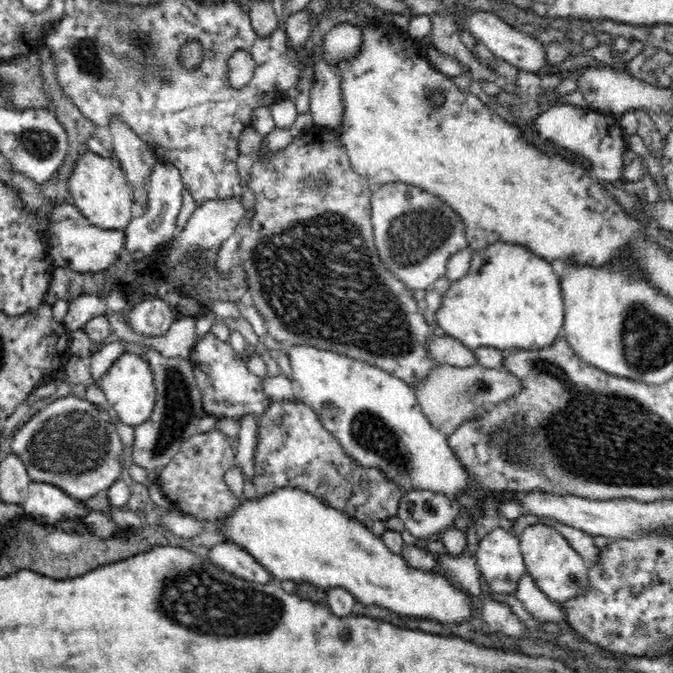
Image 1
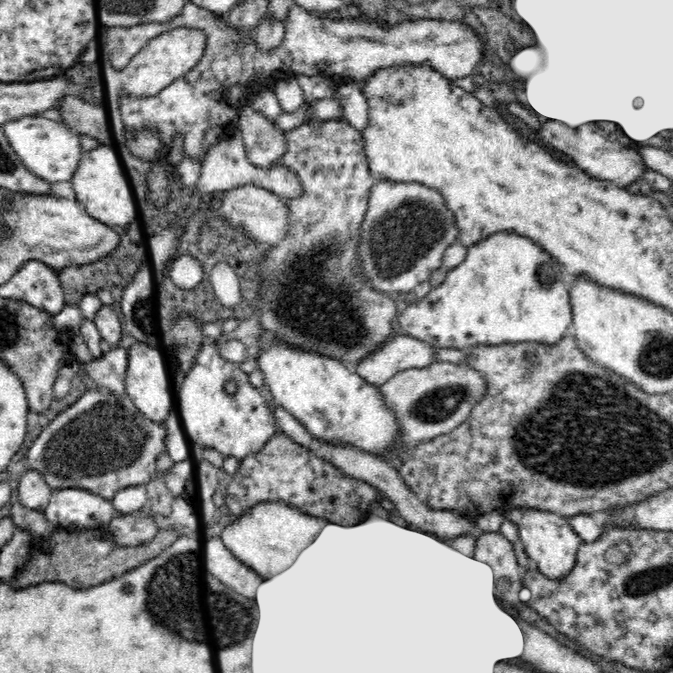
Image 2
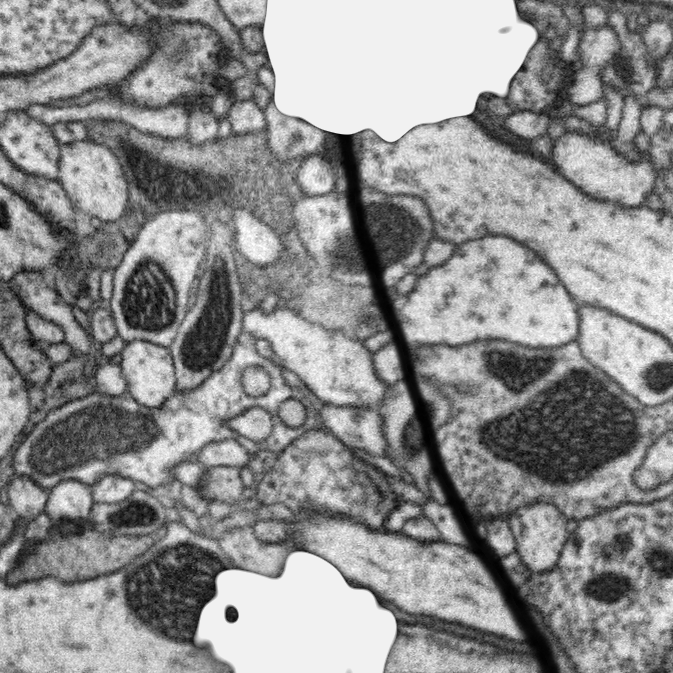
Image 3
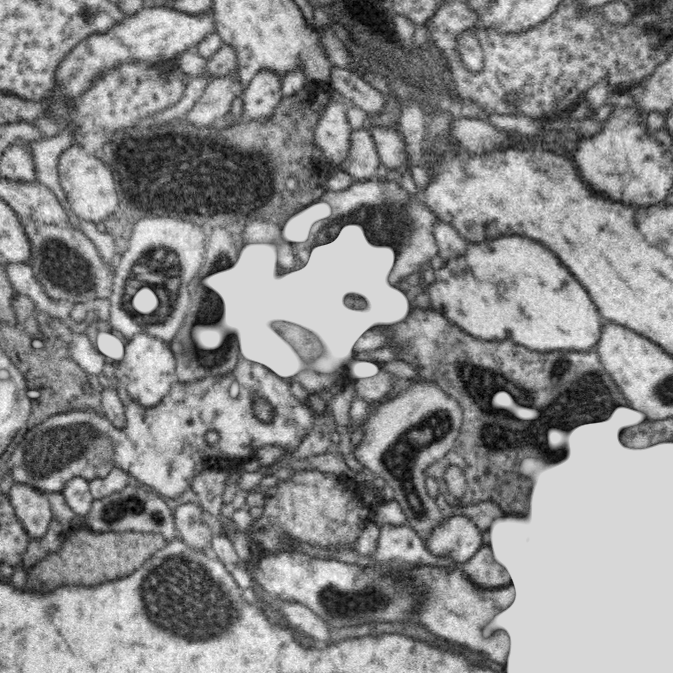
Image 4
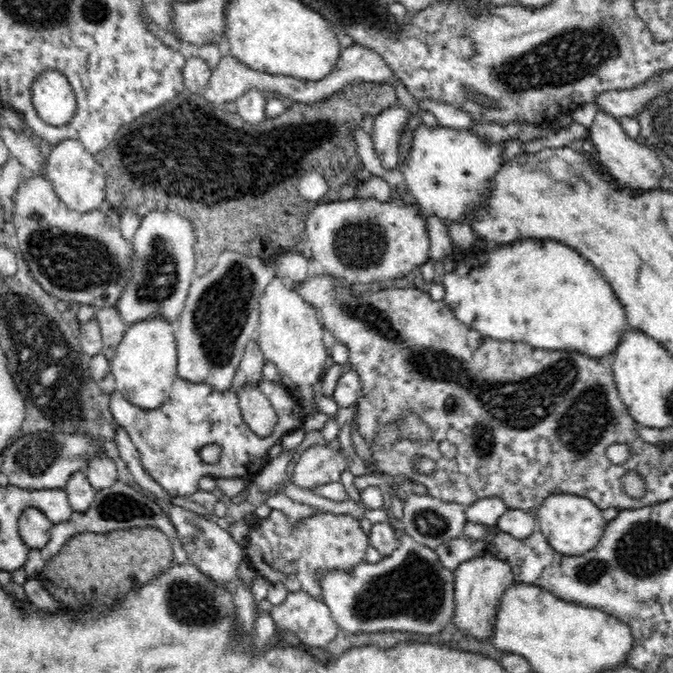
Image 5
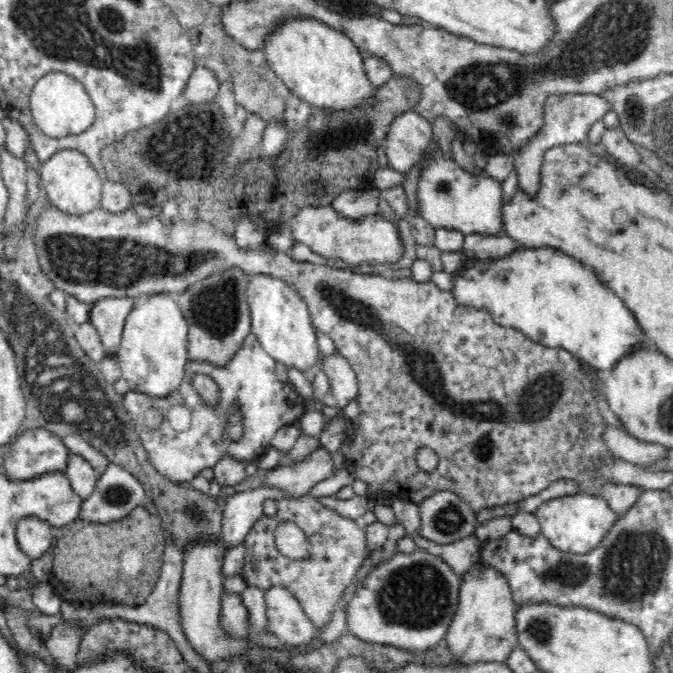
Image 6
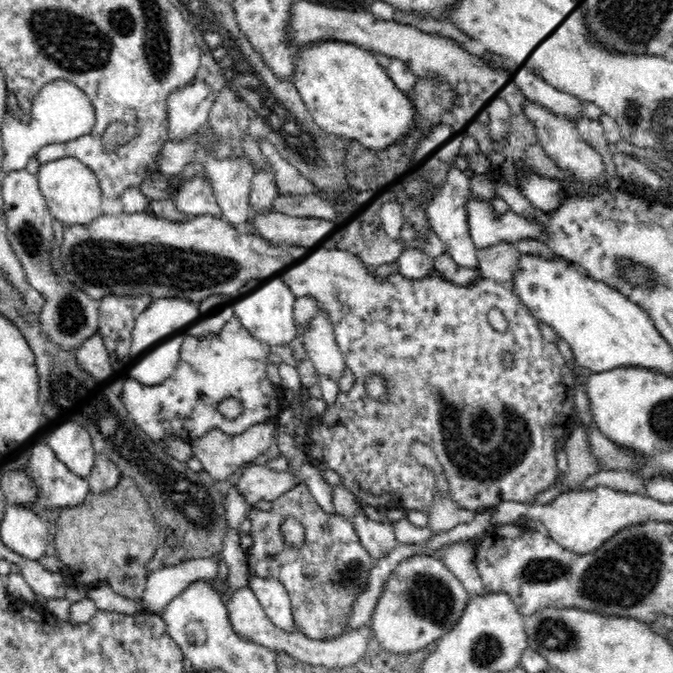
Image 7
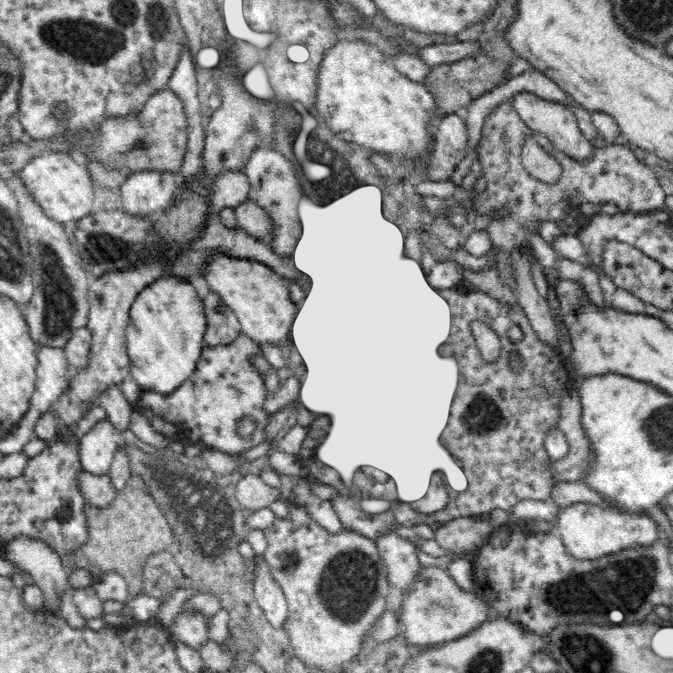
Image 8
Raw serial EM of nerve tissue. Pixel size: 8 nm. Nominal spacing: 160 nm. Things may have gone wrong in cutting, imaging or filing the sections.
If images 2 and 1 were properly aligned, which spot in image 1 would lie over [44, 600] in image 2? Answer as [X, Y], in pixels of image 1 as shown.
[32, 588]

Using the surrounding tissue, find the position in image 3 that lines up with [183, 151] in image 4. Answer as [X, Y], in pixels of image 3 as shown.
[190, 149]

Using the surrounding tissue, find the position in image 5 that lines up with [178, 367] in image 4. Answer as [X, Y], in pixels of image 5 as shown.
[175, 370]

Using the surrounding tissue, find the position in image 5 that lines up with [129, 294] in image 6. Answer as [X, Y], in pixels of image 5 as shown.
[131, 296]

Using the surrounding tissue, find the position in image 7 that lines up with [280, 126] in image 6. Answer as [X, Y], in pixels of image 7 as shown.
[287, 135]

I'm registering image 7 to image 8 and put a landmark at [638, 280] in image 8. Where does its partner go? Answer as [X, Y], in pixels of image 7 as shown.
[634, 276]

